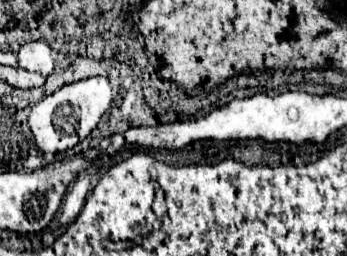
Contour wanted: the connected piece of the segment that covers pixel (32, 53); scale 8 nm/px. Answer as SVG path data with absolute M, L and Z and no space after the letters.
M30 41L18 51L18 67L48 77L54 71L54 51L46 41Z

